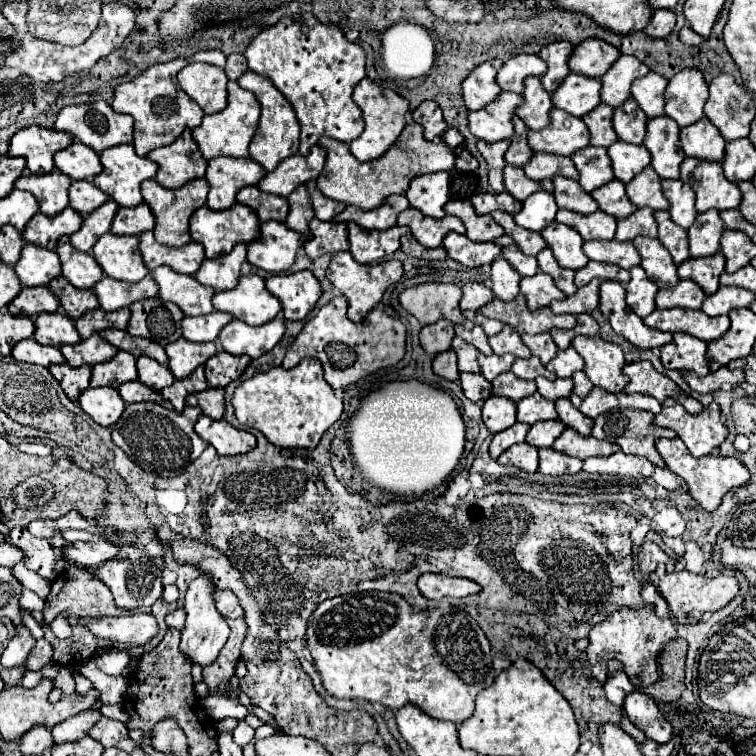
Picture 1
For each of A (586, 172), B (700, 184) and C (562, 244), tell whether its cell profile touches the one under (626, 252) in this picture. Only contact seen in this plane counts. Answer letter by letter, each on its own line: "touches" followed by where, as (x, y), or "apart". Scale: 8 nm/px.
A: apart
B: apart
C: touches (583, 251)

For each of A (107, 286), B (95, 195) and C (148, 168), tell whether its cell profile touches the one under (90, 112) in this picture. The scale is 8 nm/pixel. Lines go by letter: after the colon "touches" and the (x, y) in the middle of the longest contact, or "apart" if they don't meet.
A: apart
B: apart
C: touches (115, 145)

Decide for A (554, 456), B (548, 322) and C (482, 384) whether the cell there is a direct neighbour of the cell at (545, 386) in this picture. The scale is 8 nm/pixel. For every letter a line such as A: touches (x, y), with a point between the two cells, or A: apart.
A: apart
B: apart
C: apart

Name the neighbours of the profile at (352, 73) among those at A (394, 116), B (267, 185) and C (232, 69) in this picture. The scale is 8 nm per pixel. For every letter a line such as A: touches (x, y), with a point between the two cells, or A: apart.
A: touches (359, 109)
B: touches (308, 153)
C: touches (246, 60)

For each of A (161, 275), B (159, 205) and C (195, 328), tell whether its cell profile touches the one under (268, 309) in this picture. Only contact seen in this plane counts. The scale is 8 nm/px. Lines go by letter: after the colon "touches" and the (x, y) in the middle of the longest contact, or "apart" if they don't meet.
A: touches (211, 301)
B: apart
C: touches (226, 312)

